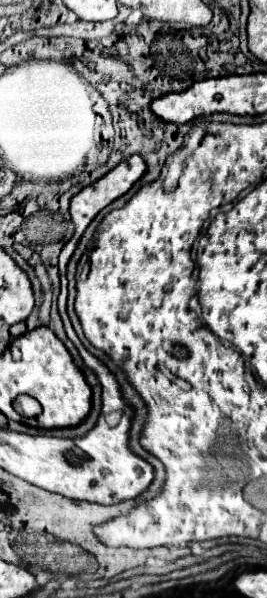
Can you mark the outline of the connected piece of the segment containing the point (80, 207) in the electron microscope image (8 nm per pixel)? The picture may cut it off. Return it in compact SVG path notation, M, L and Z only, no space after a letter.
M132 155L132 157L124 159L124 161L120 161L120 165L116 165L112 171L108 171L102 179L98 179L96 183L84 187L84 189L72 199L72 203L70 203L70 215L72 215L72 221L74 221L74 237L68 241L68 245L66 245L66 249L64 249L66 255L68 255L68 253L72 255L72 251L76 249L76 245L78 245L80 237L84 235L86 227L90 225L90 221L92 221L104 207L108 207L114 199L118 199L118 197L122 197L126 191L130 191L132 185L134 185L138 179L144 177L146 169L148 169L148 167L146 167L144 157L142 157L142 155Z

